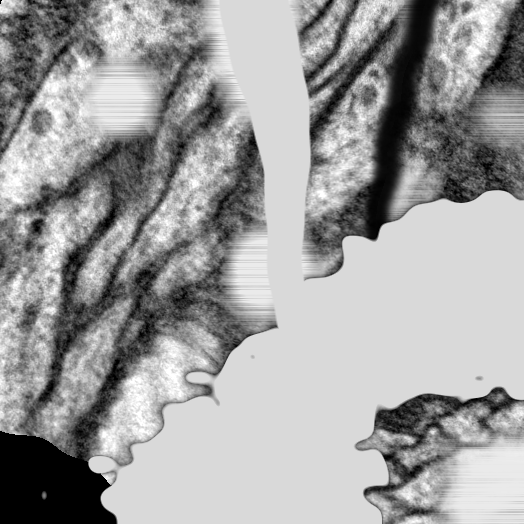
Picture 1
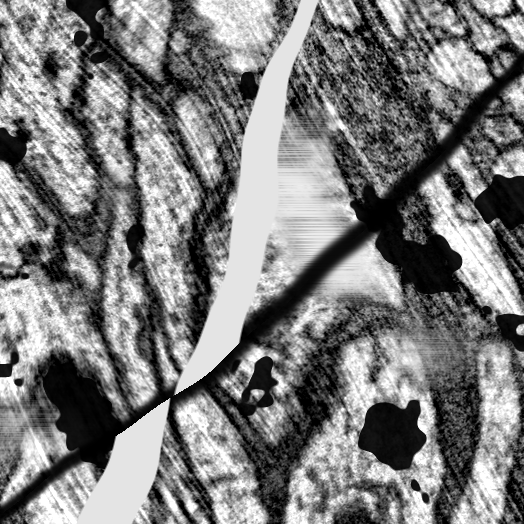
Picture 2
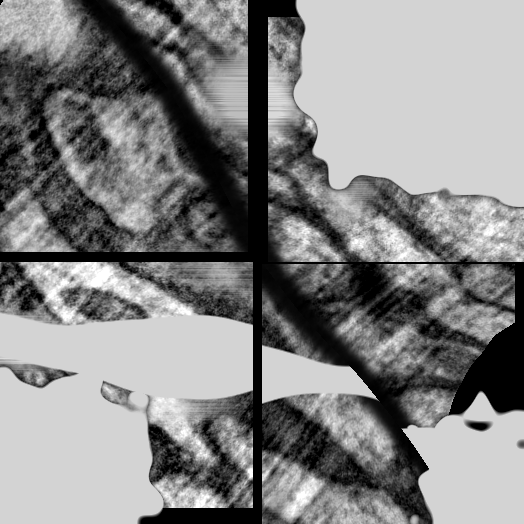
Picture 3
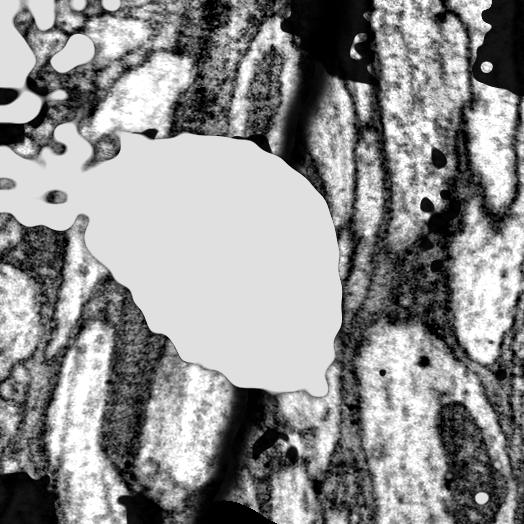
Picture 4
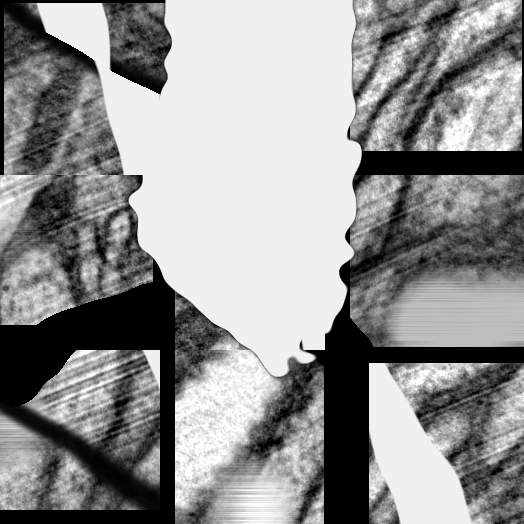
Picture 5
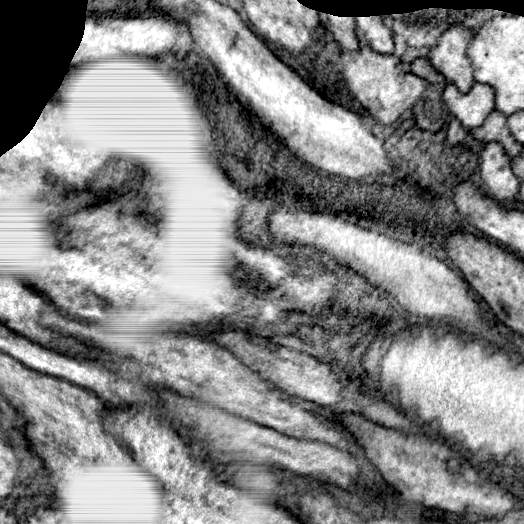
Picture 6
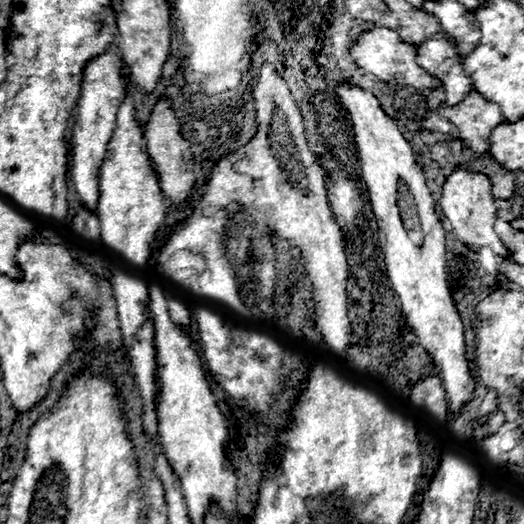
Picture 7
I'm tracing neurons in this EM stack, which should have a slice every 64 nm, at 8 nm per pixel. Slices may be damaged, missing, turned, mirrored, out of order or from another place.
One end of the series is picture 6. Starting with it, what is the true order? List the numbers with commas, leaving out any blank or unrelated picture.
6, 5, 1, 2, 7, 4, 3

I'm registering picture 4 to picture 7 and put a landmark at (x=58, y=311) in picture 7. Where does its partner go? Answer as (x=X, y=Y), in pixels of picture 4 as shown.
(x=439, y=288)

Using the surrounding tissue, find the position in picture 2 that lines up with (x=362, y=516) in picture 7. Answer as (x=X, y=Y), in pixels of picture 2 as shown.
(x=385, y=499)

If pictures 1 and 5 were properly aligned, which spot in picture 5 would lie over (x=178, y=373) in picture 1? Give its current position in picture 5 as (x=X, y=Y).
(x=179, y=467)

